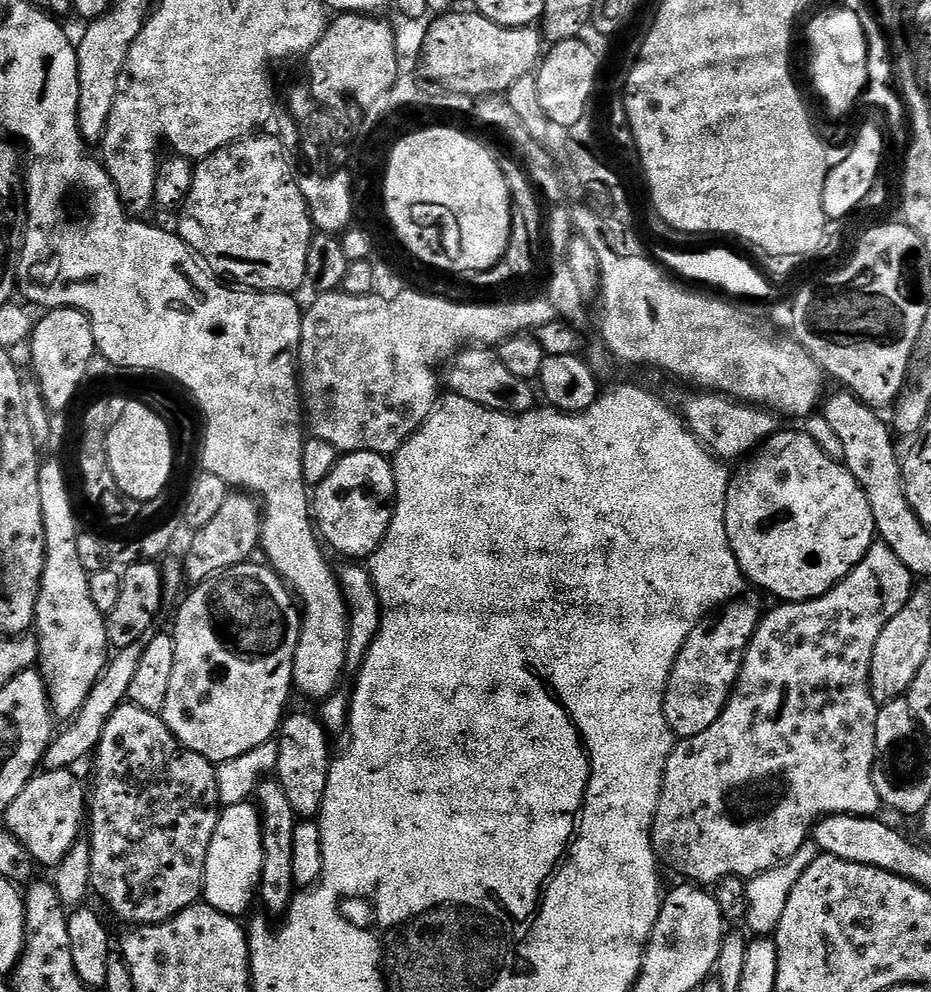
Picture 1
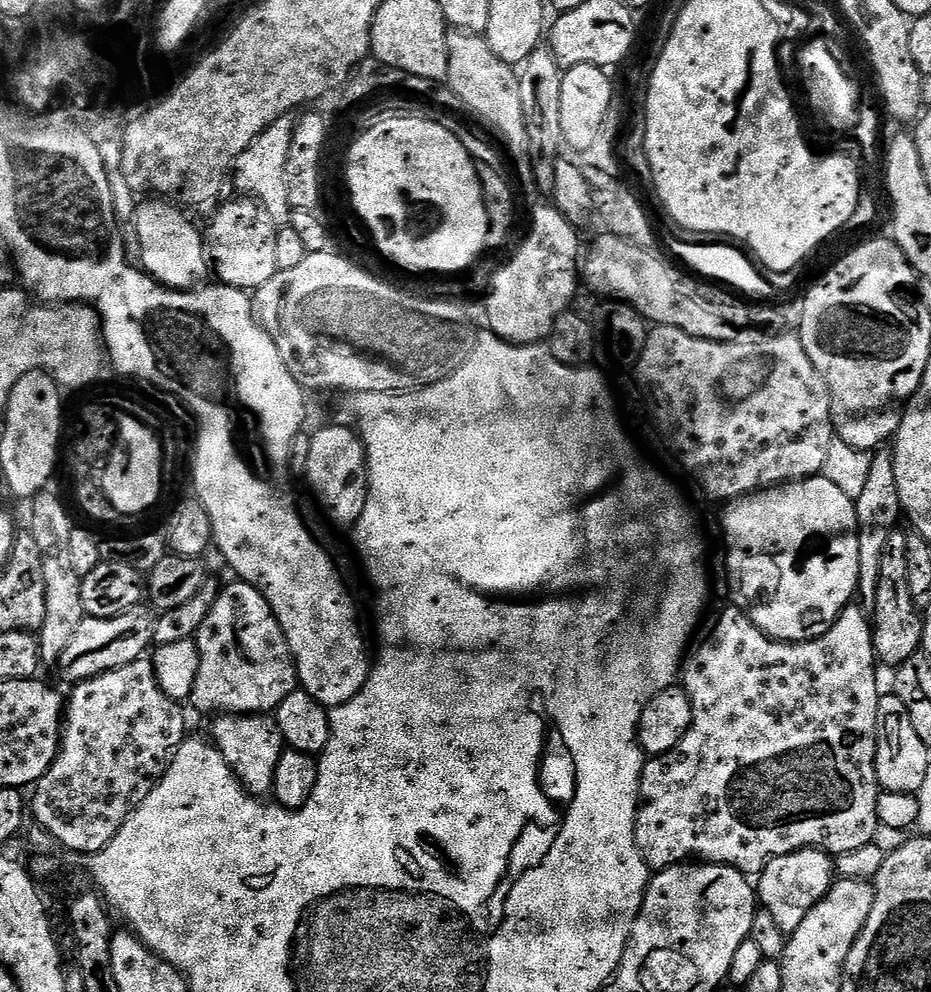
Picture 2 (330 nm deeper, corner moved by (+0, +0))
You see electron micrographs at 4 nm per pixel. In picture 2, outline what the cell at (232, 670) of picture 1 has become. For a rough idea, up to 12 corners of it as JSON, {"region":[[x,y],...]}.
{"region":[[252,584],[221,587],[194,639],[190,704],[272,714],[297,691],[288,639]]}

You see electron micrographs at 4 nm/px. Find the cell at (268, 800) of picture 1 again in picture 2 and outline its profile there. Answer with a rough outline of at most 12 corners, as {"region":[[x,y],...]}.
{"region":[[275,715],[217,716],[211,743],[267,797],[286,750]]}

